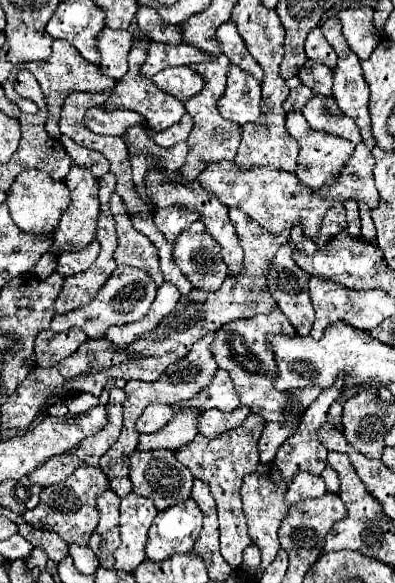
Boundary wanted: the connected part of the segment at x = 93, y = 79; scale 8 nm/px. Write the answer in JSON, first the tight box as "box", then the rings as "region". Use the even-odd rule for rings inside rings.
{"box":[20,40,116,138],"region":[[[54,40],[52,42],[52,54],[48,60],[40,60],[40,62],[28,62],[20,68],[26,68],[34,74],[34,78],[38,80],[42,92],[44,92],[44,98],[46,98],[46,106],[48,106],[48,120],[46,120],[46,132],[52,136],[52,138],[60,138],[60,130],[58,130],[58,120],[60,120],[60,110],[62,110],[62,104],[66,100],[66,96],[70,92],[76,92],[76,90],[82,90],[82,92],[106,92],[108,88],[112,88],[116,84],[116,80],[108,78],[102,74],[100,66],[96,64],[90,64],[88,60],[84,60],[80,56],[80,52],[68,44],[66,40]]]}

